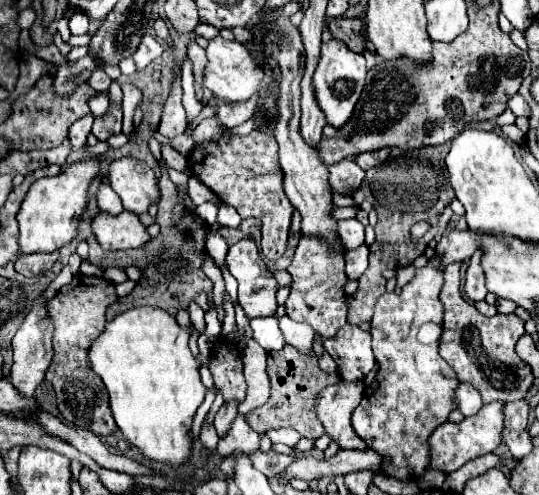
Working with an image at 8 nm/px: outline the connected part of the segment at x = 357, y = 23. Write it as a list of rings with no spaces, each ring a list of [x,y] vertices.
[[[332,18],[328,22],[328,28],[332,32],[332,38],[344,40],[354,52],[364,52],[366,50],[366,38],[362,34],[364,20],[360,18]]]

